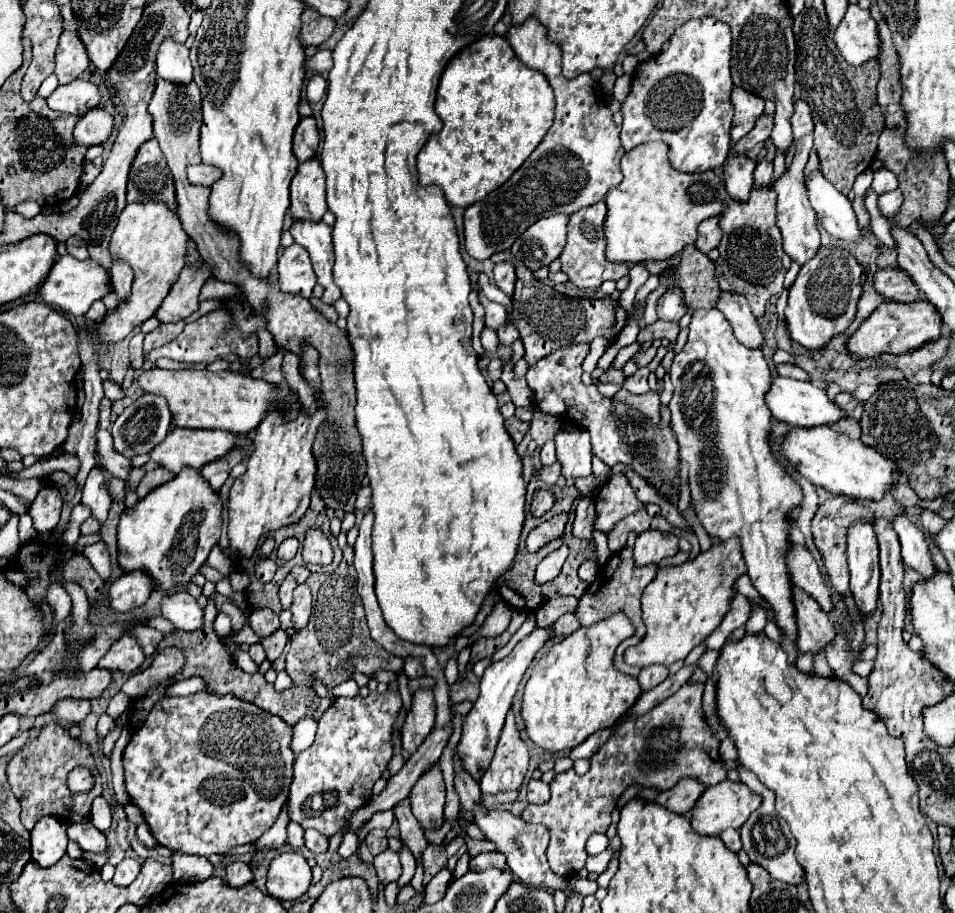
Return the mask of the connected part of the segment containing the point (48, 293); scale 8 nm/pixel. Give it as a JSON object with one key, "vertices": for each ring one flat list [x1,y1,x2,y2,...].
{"vertices":[[66,254,54,262,44,286,40,286,38,292,42,294,46,304,58,306,62,312,68,312,72,316,84,316,88,312,88,308,92,306,92,302,102,300,112,290,114,290,112,288,112,276,104,266,100,266,92,258,76,260,76,258]]}

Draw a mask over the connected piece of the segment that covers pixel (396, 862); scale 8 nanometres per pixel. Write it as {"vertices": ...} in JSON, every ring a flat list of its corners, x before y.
{"vertices":[[384,850,382,854,378,854,372,862,372,866,376,868,376,874,378,874,378,882,382,886,390,884,390,882,396,882,402,874,402,866,400,866,400,858,396,852,392,850]]}

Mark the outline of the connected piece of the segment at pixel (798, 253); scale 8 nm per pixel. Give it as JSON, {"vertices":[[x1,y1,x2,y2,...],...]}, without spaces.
{"vertices":[[804,136,800,138,800,142,796,142,796,156,792,166,786,170,786,174,776,180,772,184,772,188,778,194,778,228,782,232,782,242,784,242,784,252,796,262,796,264,804,264,808,258,812,258,818,248,820,248,820,232,816,228,816,214,808,202,806,196,806,184,804,184,804,166,808,162,808,152,812,150,812,136]]}

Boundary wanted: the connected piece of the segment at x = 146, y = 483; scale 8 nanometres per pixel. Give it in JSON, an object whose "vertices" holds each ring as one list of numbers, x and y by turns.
{"vertices":[[156,468,156,470,152,470,152,472,146,472,146,476,142,478,142,482,140,482,138,488,136,488,136,494,138,494,140,498,144,498,148,492,152,492,154,488,158,488,158,486,170,482,172,478,174,478,174,474,172,474,170,470,164,470,164,468]]}

